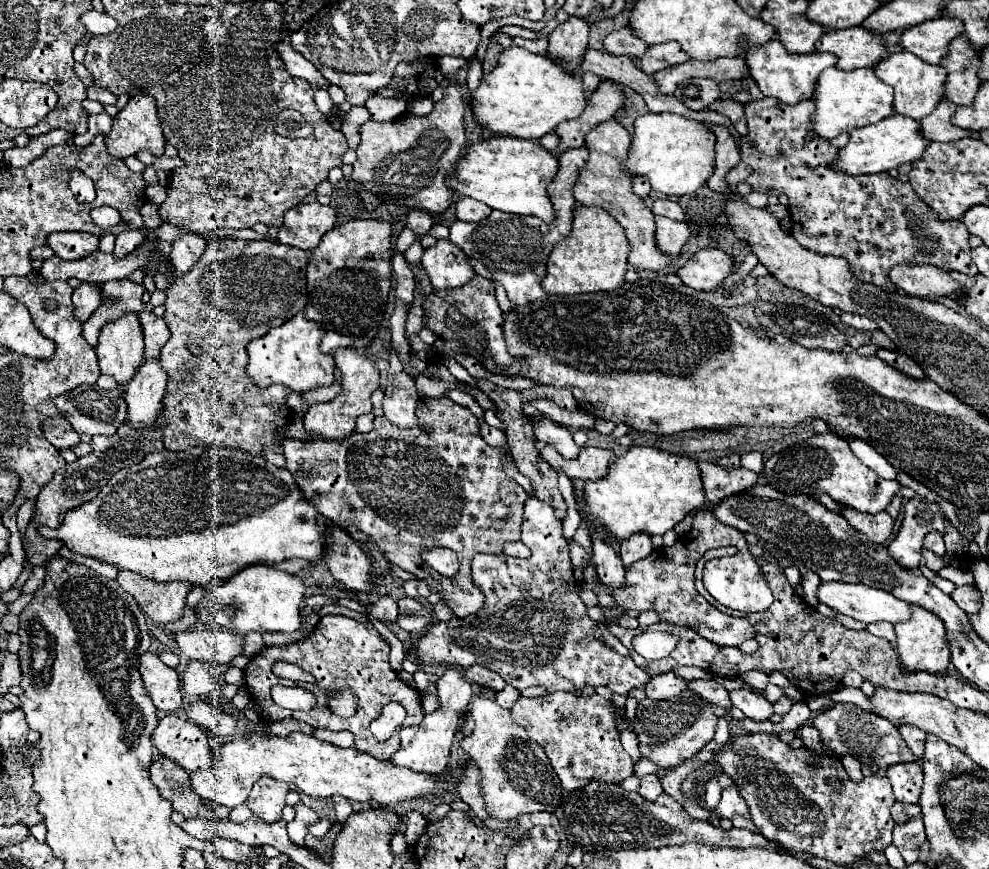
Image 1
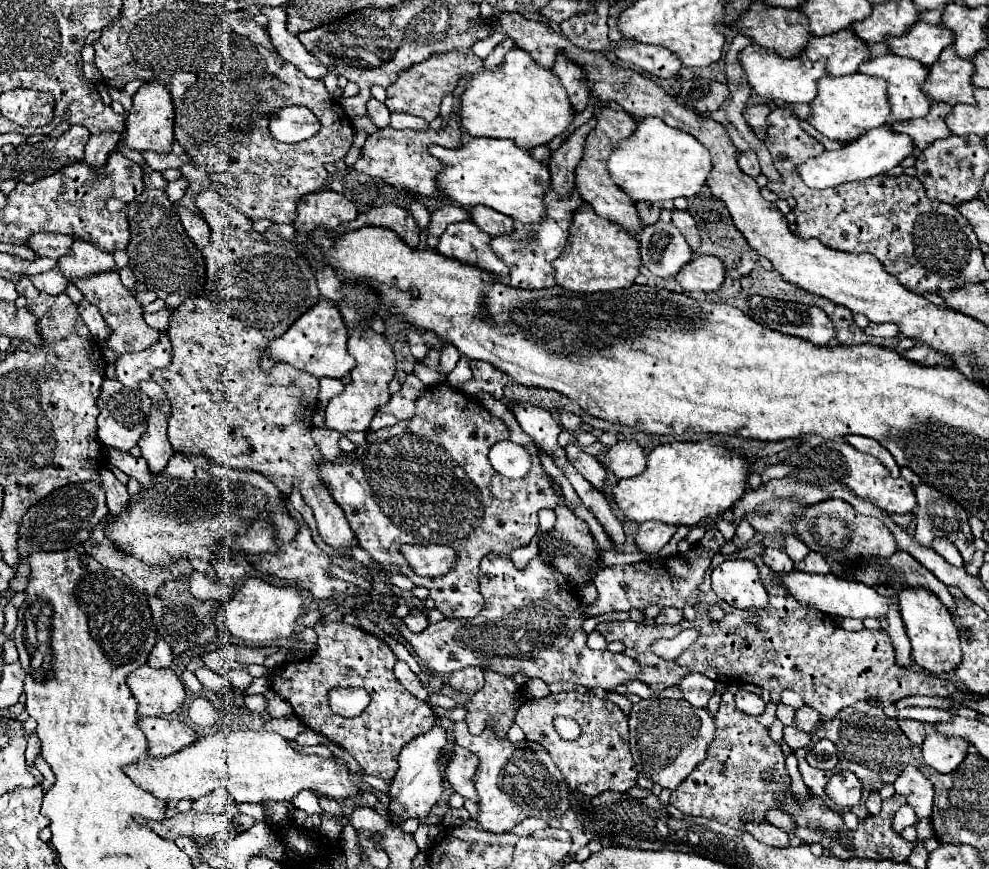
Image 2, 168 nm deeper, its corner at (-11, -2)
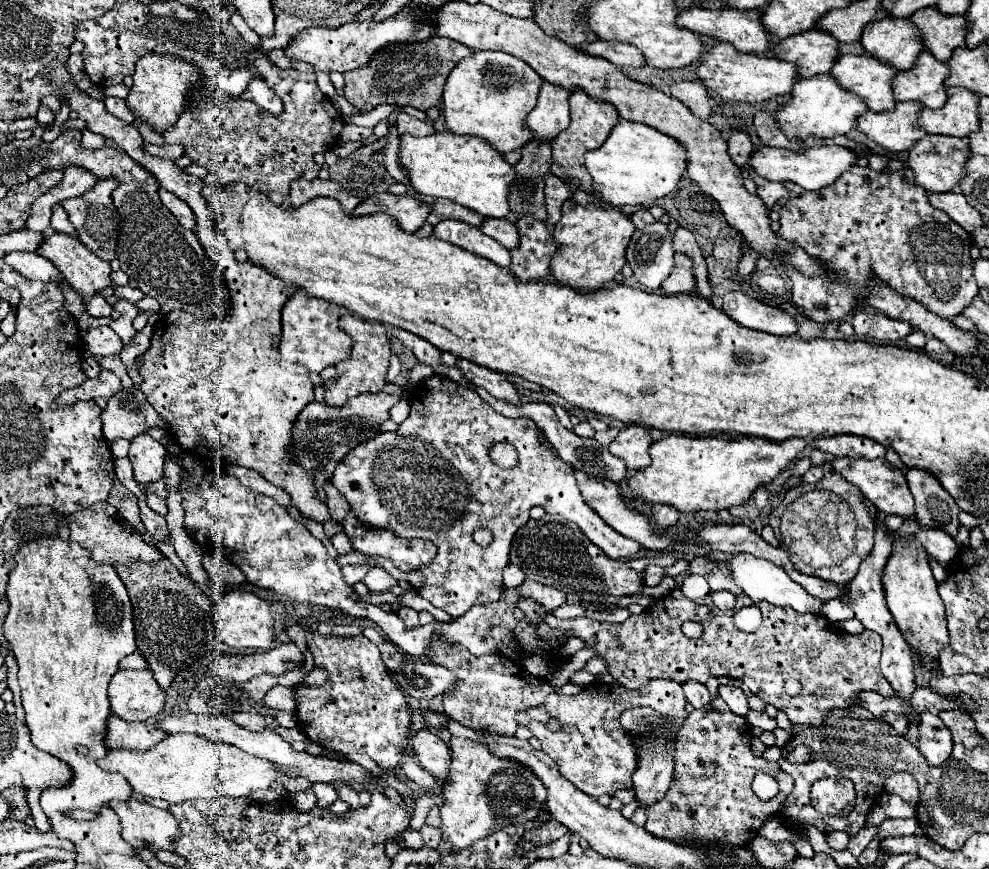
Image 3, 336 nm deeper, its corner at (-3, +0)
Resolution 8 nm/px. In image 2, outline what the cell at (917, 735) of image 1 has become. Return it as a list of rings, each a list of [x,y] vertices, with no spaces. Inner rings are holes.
[[[904,718],[904,720],[898,720],[898,726],[916,746],[922,746],[922,738],[924,738],[924,724],[922,722]]]

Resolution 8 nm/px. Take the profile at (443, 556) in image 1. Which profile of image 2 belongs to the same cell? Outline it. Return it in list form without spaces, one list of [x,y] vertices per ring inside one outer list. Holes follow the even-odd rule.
[[[402,544],[400,552],[418,576],[442,576],[454,566],[454,550],[450,550],[450,546]]]

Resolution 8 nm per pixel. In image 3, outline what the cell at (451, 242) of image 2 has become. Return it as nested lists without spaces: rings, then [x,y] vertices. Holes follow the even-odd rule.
[[[442,220],[440,224],[434,226],[432,236],[438,240],[444,240],[444,242],[450,242],[454,246],[460,246],[460,248],[464,248],[476,256],[482,256],[486,260],[492,260],[494,264],[498,264],[502,268],[510,266],[508,250],[502,244],[498,244],[494,238],[482,234],[480,228],[470,226],[466,222]]]

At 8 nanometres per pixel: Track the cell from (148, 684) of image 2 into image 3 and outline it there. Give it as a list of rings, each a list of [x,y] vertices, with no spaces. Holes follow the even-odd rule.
[[[118,670],[110,688],[112,712],[128,722],[148,720],[164,710],[166,692],[158,688],[154,674],[148,670]]]

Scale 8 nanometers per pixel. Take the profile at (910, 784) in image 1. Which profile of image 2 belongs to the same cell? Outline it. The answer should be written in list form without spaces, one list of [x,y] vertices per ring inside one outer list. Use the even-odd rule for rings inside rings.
[[[906,766],[904,772],[896,778],[894,788],[898,794],[906,796],[906,800],[914,808],[918,820],[930,816],[934,790],[930,786],[930,780],[926,776],[922,776],[922,772],[918,772],[914,766]]]

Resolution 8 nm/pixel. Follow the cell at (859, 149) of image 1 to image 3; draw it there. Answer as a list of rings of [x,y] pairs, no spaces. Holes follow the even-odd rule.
[[[762,146],[760,152],[756,152],[756,156],[750,158],[748,164],[760,176],[766,176],[768,180],[778,180],[778,182],[790,180],[806,190],[822,190],[834,184],[834,180],[838,180],[842,172],[850,170],[858,162],[858,158],[860,156],[856,154],[856,150],[842,148],[842,146],[816,146],[816,148],[806,148],[806,150],[784,150],[784,148]]]

